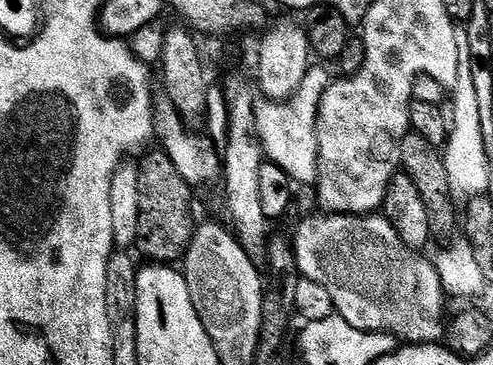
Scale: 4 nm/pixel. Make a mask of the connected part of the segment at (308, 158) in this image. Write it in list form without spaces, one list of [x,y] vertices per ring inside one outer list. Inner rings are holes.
[[[316,64],[308,71],[294,100],[267,101],[255,111],[257,136],[262,144],[265,159],[278,166],[293,183],[315,185],[320,169],[320,146],[317,136],[317,118],[323,92],[332,81],[332,75]]]

